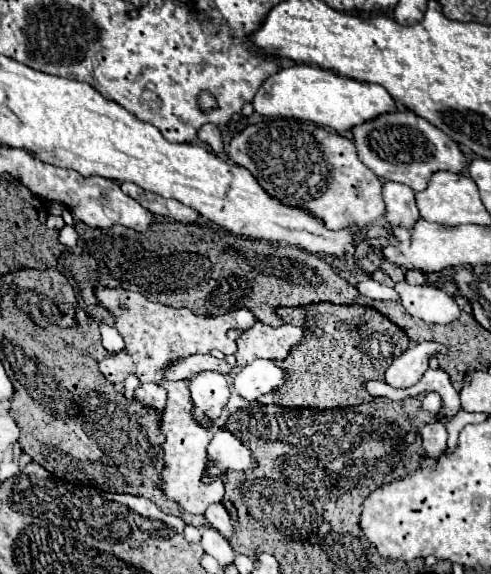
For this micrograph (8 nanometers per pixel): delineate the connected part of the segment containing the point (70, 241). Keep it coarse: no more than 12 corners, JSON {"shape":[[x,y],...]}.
{"shape":[[73,227],[59,231],[59,241],[65,247],[77,245],[77,231]]}

